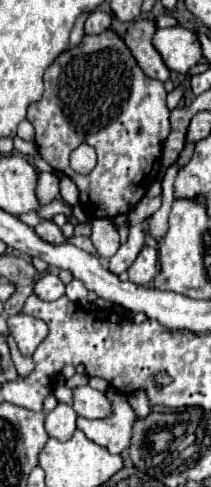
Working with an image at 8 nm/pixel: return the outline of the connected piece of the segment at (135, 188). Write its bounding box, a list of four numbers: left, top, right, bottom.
[27,29,169,219]

